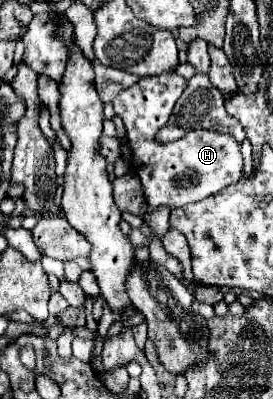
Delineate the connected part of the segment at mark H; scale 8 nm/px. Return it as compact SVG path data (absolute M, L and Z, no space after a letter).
M162 72L158 76L146 76L134 86L124 88L112 102L128 132L132 148L132 168L142 182L146 202L154 208L180 208L190 202L204 200L206 196L216 194L228 184L234 184L242 178L240 144L230 134L222 134L216 130L198 130L170 144L158 144L154 140L156 132L160 130L160 126L166 124L186 86L186 78L182 78L180 74Z

